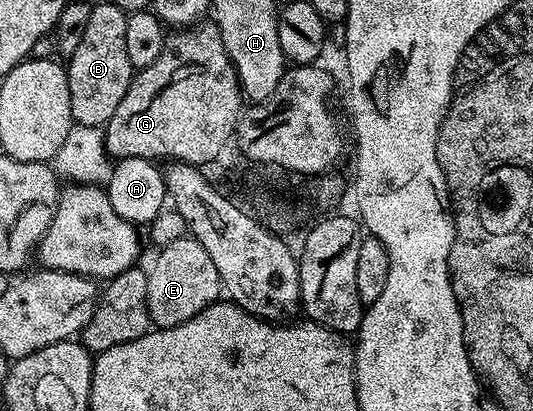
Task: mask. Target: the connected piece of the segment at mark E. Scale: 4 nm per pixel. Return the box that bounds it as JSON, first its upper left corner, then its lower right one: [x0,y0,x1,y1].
[148,236,222,328]

